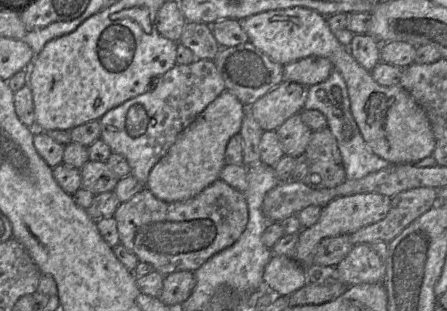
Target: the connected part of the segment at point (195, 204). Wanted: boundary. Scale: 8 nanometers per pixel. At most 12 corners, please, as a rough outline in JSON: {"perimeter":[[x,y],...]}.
{"perimeter":[[221,179],[165,202],[143,188],[114,216],[162,275],[194,272],[248,223]]}

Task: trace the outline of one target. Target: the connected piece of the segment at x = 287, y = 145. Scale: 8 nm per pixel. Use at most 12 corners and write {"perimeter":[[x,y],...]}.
{"perimeter":[[300,113],[275,130],[285,155],[305,152],[312,130]]}

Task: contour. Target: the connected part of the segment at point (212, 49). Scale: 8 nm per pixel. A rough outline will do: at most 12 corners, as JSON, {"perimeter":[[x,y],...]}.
{"perimeter":[[187,21],[178,43],[196,59],[221,49],[211,25]]}

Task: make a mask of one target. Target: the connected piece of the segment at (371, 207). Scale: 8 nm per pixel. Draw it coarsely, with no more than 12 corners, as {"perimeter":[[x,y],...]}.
{"perimeter":[[359,193],[333,199],[298,233],[290,257],[313,265],[319,243],[384,219],[391,198]]}

